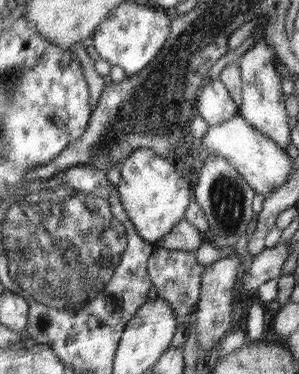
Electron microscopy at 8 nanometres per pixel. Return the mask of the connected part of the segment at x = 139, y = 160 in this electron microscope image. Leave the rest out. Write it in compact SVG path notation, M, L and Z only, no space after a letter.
M151 147L136 149L121 163L119 172L120 181L116 188L136 232L149 243L163 240L185 215L191 199L191 183L167 159L153 153Z

